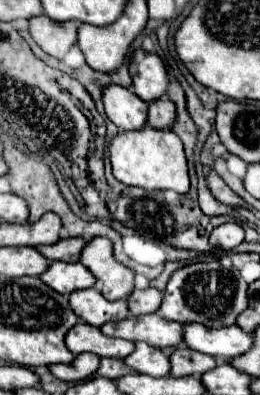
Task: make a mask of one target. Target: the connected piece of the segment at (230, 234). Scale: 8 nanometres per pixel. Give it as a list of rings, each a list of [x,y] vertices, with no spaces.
[[[220,224],[210,234],[210,244],[222,250],[232,250],[244,242],[244,228],[238,224]]]

